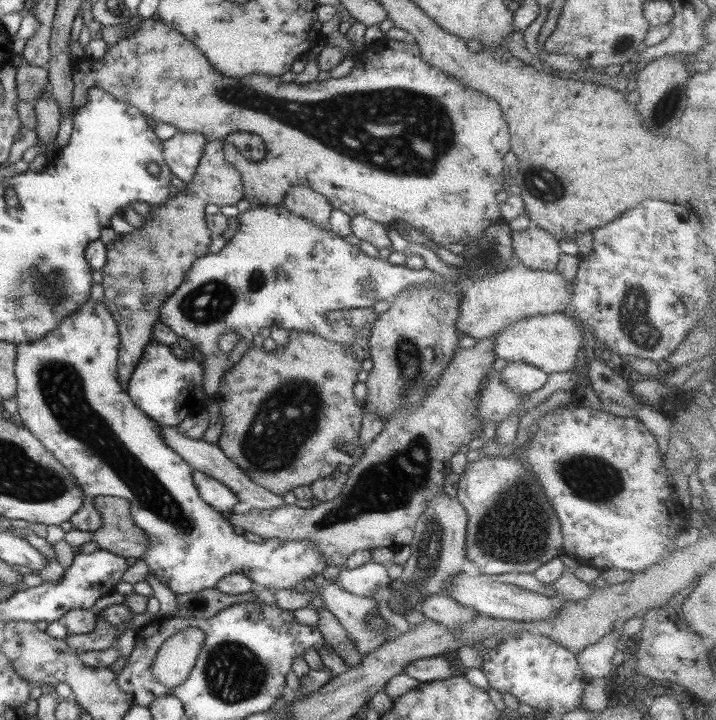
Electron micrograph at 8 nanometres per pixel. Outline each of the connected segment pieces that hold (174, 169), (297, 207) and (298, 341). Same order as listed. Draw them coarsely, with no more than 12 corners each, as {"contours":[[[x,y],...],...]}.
{"contours":[[[179,131],[162,141],[171,173],[189,185],[206,140]],[[294,186],[281,203],[321,230],[333,210],[308,186]],[[289,331],[221,376],[216,445],[283,497],[363,452],[351,347]]]}

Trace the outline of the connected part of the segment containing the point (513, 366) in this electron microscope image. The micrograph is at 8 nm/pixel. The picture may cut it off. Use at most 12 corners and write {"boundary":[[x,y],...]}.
{"boundary":[[507,362],[501,382],[517,396],[538,390],[547,374]]}

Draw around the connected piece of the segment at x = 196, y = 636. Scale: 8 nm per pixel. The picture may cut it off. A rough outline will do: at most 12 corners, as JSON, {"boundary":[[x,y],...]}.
{"boundary":[[194,626],[158,648],[151,672],[163,686],[187,680],[203,642]]}

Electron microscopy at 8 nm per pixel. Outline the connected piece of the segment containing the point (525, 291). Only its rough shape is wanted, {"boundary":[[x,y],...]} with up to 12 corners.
{"boundary":[[523,264],[462,282],[476,340],[570,310],[572,281]]}

